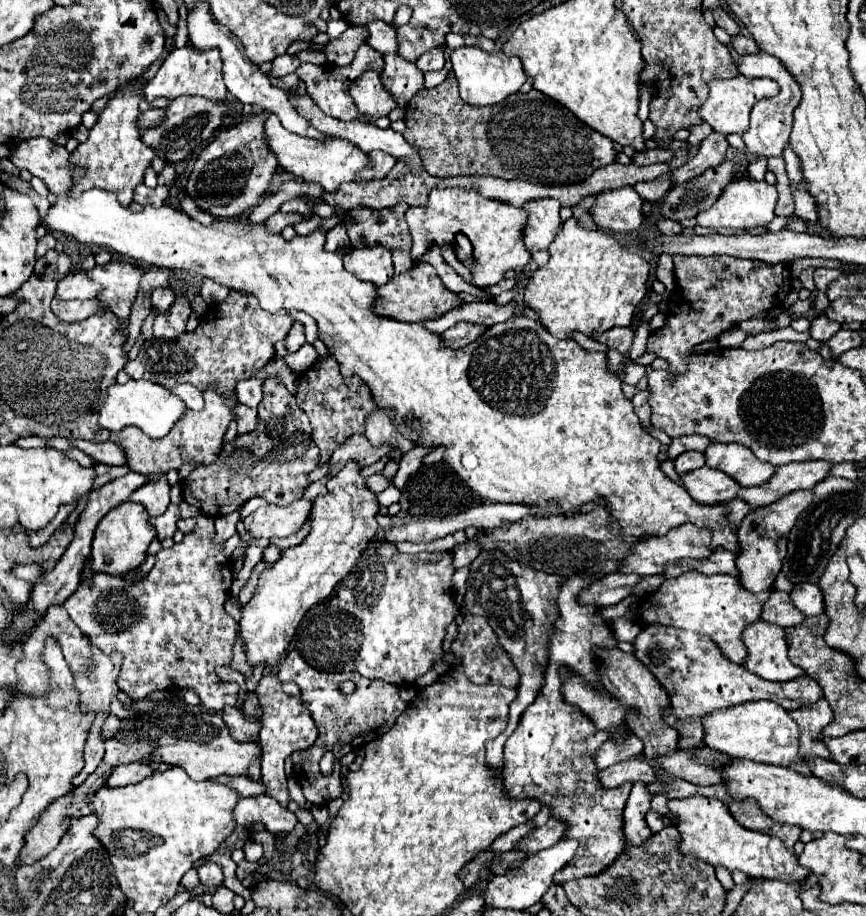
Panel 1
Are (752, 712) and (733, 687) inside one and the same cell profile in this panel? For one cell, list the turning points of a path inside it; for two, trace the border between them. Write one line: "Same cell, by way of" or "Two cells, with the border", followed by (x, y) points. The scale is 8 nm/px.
Two cells, with the border (705, 746), (703, 720), (714, 711), (726, 710), (728, 707), (738, 706), (747, 702), (768, 700), (777, 703), (780, 707), (790, 712)

